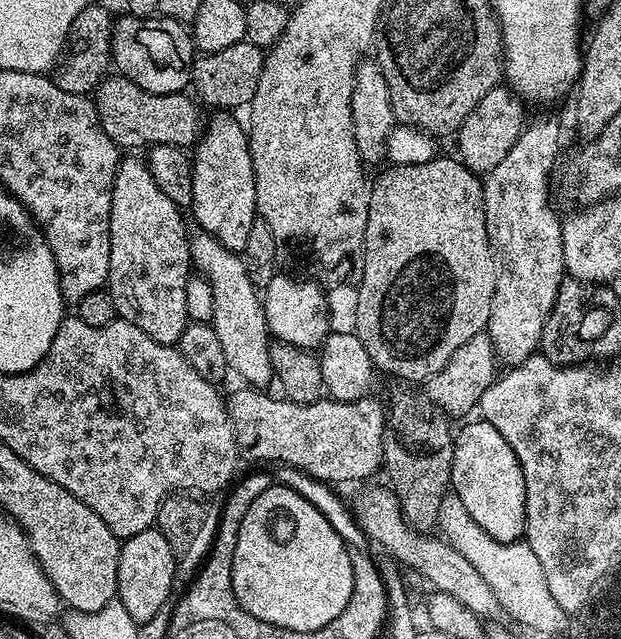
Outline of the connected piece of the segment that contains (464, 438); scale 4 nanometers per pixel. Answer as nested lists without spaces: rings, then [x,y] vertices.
[[[476,418],[472,424],[465,425],[457,432],[453,443],[455,449],[451,463],[451,488],[454,495],[461,498],[465,510],[469,510],[469,518],[473,518],[473,522],[477,522],[477,526],[481,526],[485,534],[489,534],[497,542],[516,543],[527,530],[526,482],[517,454],[509,446],[509,442],[501,438],[499,431],[482,418]]]

